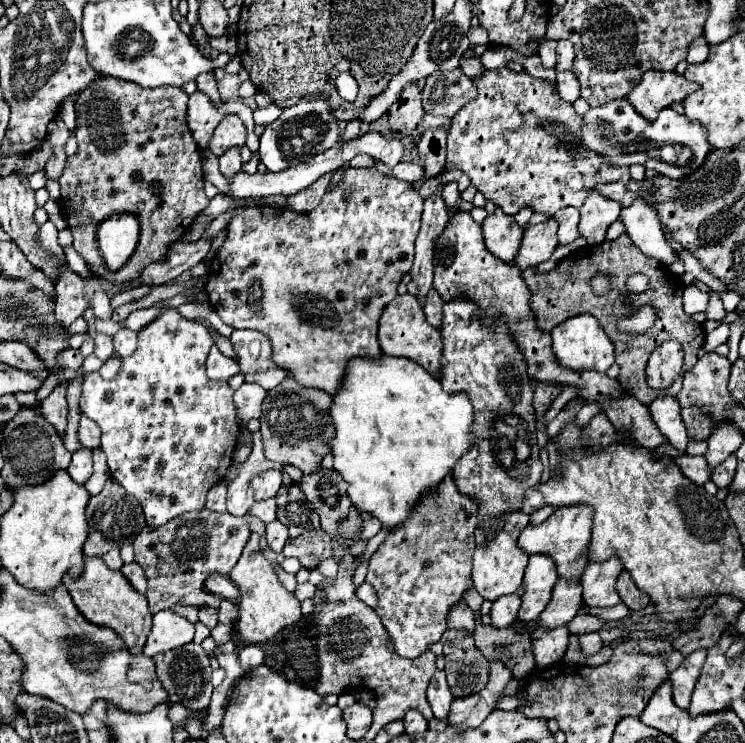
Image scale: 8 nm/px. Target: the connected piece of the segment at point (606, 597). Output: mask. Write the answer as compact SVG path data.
M608 559L604 563L588 563L582 575L584 603L588 607L612 607L620 603L616 591L616 577L620 575L622 565L618 559Z

